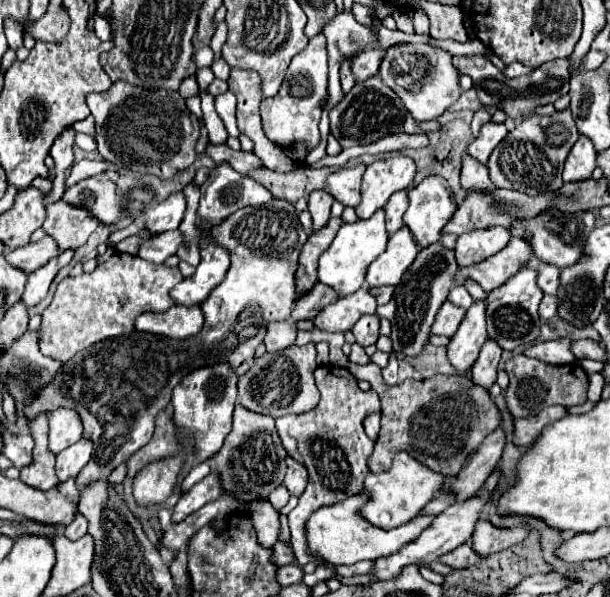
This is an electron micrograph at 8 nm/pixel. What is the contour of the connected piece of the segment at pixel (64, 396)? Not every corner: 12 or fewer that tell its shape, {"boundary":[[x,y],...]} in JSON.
{"boundary":[[275,201],[207,231],[231,267],[189,339],[133,331],[25,403],[81,415],[107,479],[197,367],[239,367],[285,321],[307,235]]}

